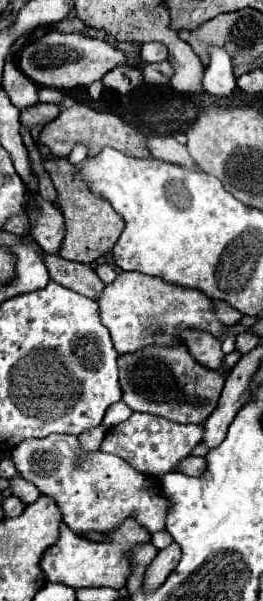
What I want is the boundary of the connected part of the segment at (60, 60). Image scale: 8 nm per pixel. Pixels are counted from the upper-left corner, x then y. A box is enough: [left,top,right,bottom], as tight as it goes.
[26,31,122,89]

